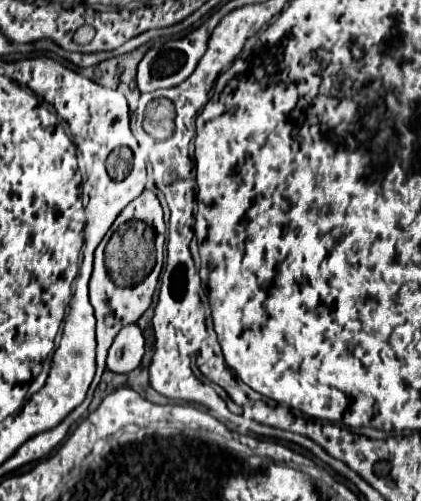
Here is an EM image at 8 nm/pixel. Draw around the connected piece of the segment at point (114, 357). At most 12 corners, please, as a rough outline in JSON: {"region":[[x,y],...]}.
{"region":[[125,326],[109,348],[107,368],[127,374],[141,364],[145,336]]}

